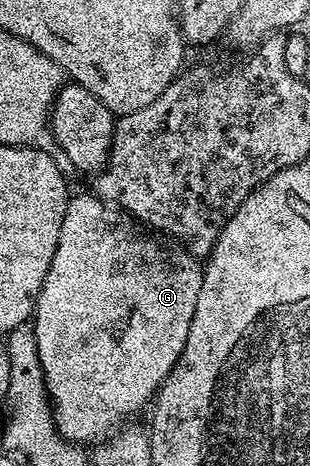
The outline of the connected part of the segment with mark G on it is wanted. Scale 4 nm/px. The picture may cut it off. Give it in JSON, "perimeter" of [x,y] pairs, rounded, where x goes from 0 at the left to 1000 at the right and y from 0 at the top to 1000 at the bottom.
{"perimeter":[[[281,412],[281,416],[252,416],[242,425],[235,418],[216,431],[206,481],[194,481],[194,515],[181,524],[168,567],[155,567],[155,592],[142,592],[142,609],[123,631],[123,648],[110,657],[103,676],[116,747],[126,749],[126,773],[148,815],[148,833],[158,837],[155,854],[171,869],[174,918],[216,948],[326,951],[332,944],[377,933],[387,916],[423,903],[416,897],[429,888],[445,888],[471,869],[471,878],[487,869],[490,856],[523,828],[523,818],[545,807],[548,792],[568,783],[574,768],[594,755],[594,738],[606,730],[606,704],[619,695],[619,678],[632,670],[632,644],[645,635],[655,577],[655,564],[623,545],[610,545],[571,524],[552,524],[545,517],[474,498],[403,451],[381,448],[361,433],[339,433],[313,416]]]}

